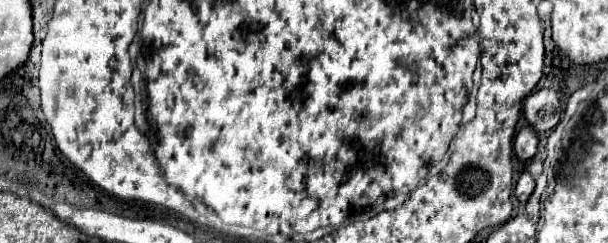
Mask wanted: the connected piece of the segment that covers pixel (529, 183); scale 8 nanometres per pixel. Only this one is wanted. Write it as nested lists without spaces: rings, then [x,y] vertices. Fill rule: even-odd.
[[[522,171],[520,179],[518,179],[516,187],[514,187],[514,195],[516,195],[516,199],[524,205],[524,203],[528,201],[528,197],[530,197],[532,189],[534,189],[534,177],[532,177],[528,171]]]

